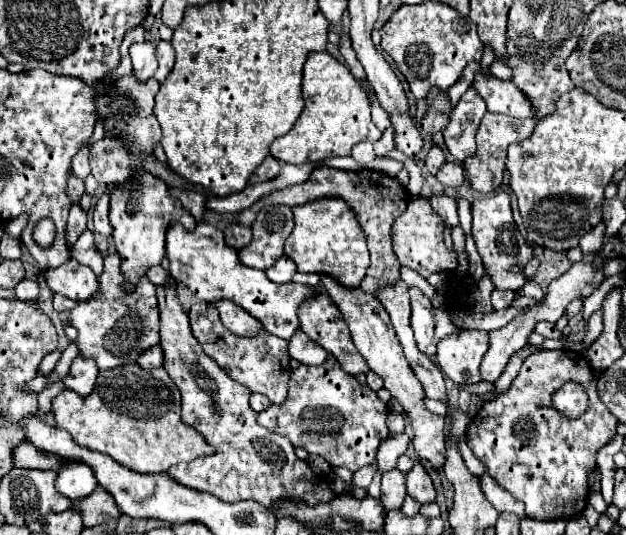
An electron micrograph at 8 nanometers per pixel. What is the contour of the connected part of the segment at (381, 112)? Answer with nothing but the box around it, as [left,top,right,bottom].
[361,81,391,131]

